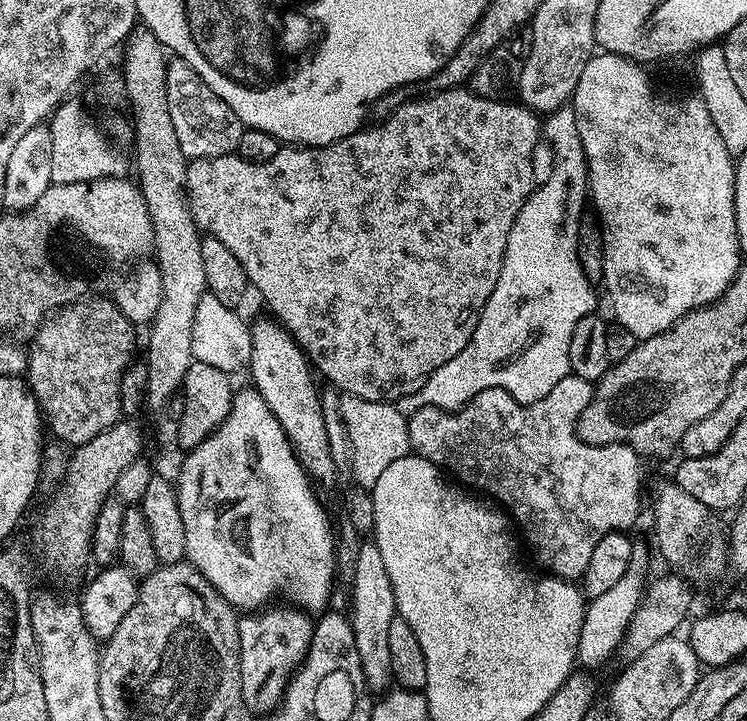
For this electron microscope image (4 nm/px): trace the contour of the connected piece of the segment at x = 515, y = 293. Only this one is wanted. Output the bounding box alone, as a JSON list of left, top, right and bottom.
[402,106,597,414]

